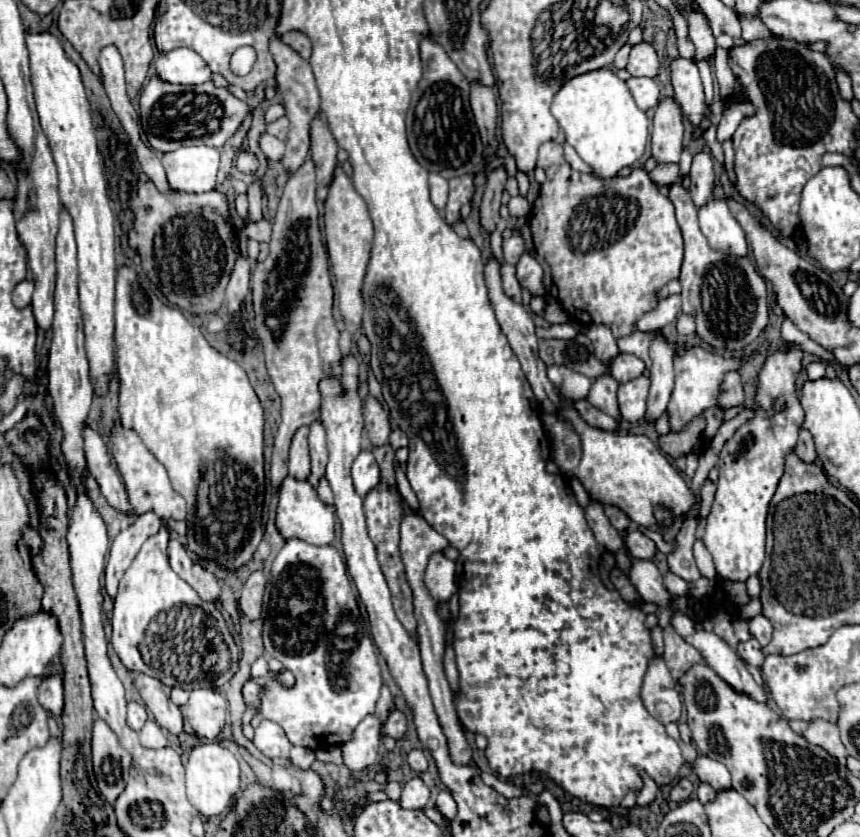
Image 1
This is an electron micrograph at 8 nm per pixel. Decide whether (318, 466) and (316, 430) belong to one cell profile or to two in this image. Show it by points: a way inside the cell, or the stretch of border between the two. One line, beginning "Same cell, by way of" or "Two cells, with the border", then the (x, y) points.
Same cell, by way of (317, 466)

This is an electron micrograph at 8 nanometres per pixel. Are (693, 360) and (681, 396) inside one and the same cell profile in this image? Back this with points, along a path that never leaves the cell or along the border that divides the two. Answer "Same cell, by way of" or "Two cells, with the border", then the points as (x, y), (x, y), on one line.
Same cell, by way of (694, 396)

